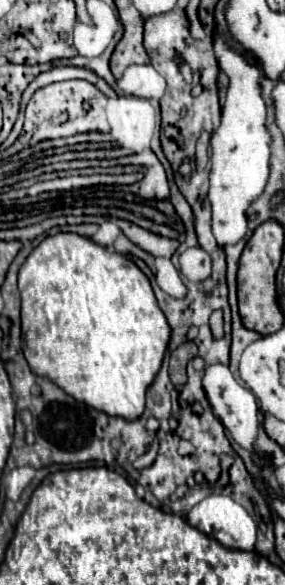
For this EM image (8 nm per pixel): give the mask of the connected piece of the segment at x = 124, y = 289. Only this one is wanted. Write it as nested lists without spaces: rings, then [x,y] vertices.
[[[58,233],[58,235],[46,237],[26,257],[26,261],[22,263],[22,267],[18,271],[18,289],[20,289],[20,295],[22,295],[22,335],[24,335],[22,349],[24,349],[24,357],[26,357],[28,365],[30,365],[30,369],[36,375],[40,375],[40,377],[48,377],[60,389],[64,389],[70,397],[90,405],[96,411],[102,411],[102,413],[112,415],[112,417],[122,417],[122,419],[128,419],[128,421],[138,419],[144,413],[144,409],[146,409],[146,397],[144,395],[146,395],[148,387],[154,383],[154,379],[156,379],[156,375],[158,375],[158,371],[162,367],[164,355],[168,351],[170,335],[172,335],[172,329],[170,329],[162,309],[156,303],[154,291],[150,287],[150,281],[138,269],[138,265],[132,259],[128,259],[126,255],[116,253],[112,247],[102,247],[102,245],[94,243],[92,239],[88,239],[88,237],[82,237],[78,233]]]

